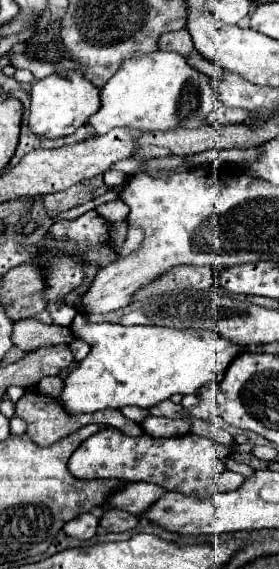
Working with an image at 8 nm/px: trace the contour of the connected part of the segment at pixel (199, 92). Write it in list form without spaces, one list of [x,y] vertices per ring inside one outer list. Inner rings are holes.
[[[156,50],[136,60],[128,60],[102,88],[102,108],[90,116],[96,136],[104,136],[112,128],[132,128],[138,132],[176,130],[180,126],[200,126],[216,108],[210,78],[194,70],[184,56],[176,52]]]

